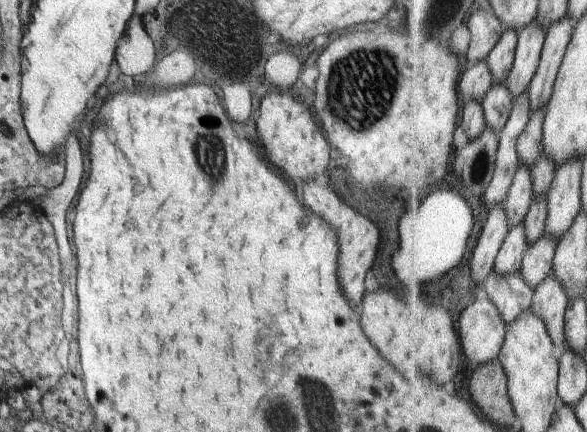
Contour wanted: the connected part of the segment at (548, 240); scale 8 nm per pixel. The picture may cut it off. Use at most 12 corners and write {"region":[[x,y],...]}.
{"region":[[544,236],[527,251],[523,278],[538,289],[554,275],[560,238]]}

